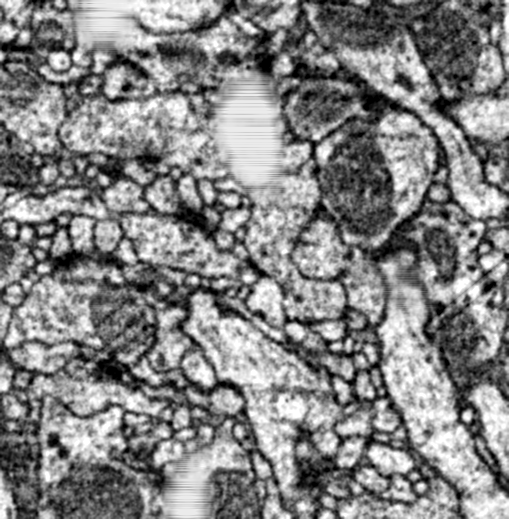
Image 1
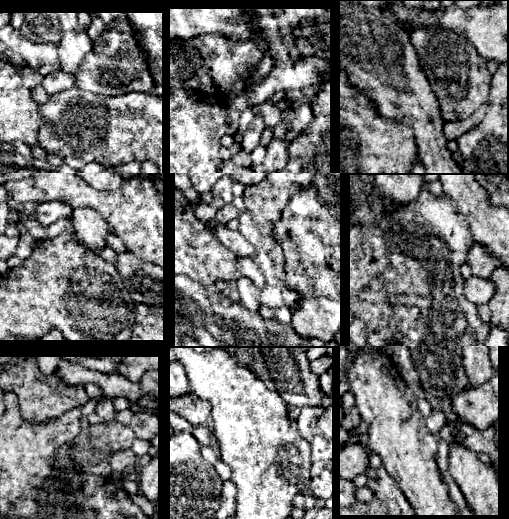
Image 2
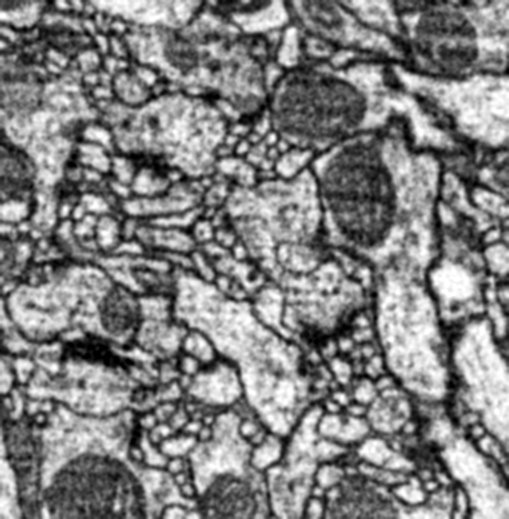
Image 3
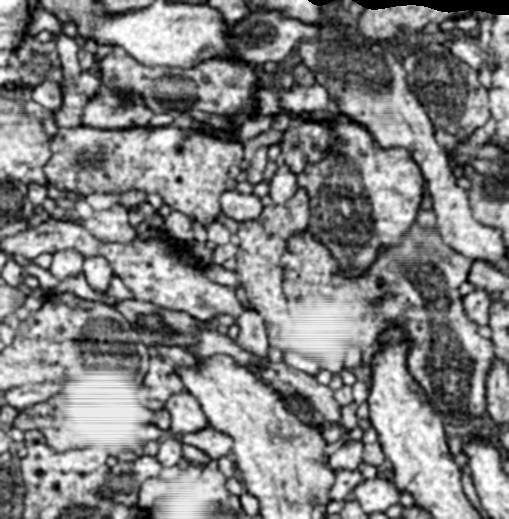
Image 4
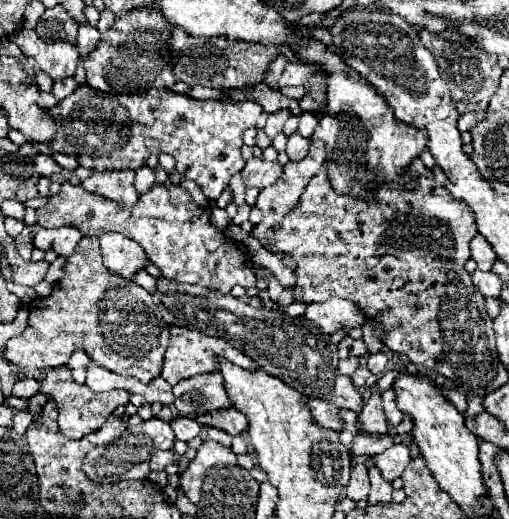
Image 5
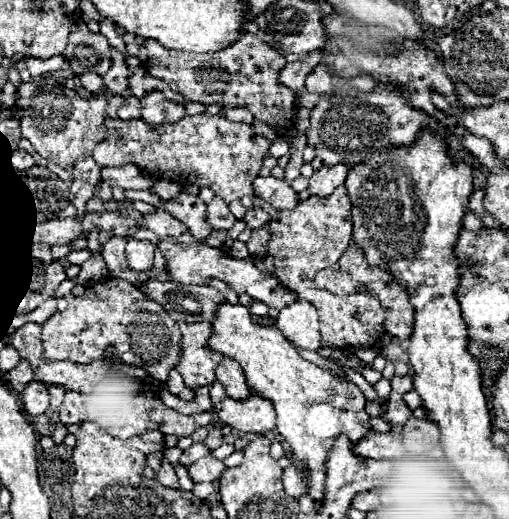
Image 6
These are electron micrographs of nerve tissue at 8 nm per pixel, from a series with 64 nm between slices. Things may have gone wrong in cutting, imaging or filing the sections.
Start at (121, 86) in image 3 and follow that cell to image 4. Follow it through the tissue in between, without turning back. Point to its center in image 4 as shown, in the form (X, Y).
(105, 113)

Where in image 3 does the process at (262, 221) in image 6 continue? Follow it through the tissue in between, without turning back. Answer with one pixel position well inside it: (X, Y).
(217, 194)

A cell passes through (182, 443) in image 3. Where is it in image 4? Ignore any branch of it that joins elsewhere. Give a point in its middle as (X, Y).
(153, 489)

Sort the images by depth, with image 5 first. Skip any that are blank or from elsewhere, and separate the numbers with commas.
5, 2, 4, 1, 6, 3

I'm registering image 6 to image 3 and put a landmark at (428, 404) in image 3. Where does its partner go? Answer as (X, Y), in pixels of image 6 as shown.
(461, 424)

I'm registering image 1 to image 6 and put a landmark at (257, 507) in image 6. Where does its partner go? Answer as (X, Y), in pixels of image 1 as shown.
(224, 486)

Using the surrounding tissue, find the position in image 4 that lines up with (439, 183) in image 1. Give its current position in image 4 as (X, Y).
(427, 217)

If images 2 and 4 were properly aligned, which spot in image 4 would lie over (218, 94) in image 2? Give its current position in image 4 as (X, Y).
(224, 124)

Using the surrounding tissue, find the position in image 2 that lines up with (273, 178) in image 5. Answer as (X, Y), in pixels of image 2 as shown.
(264, 175)

